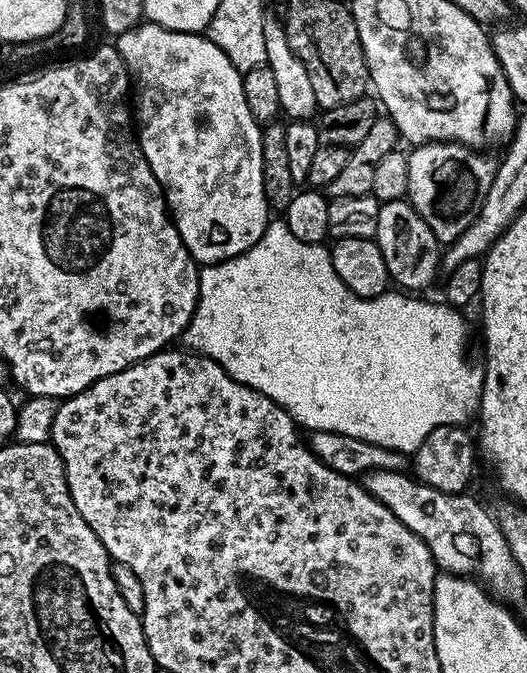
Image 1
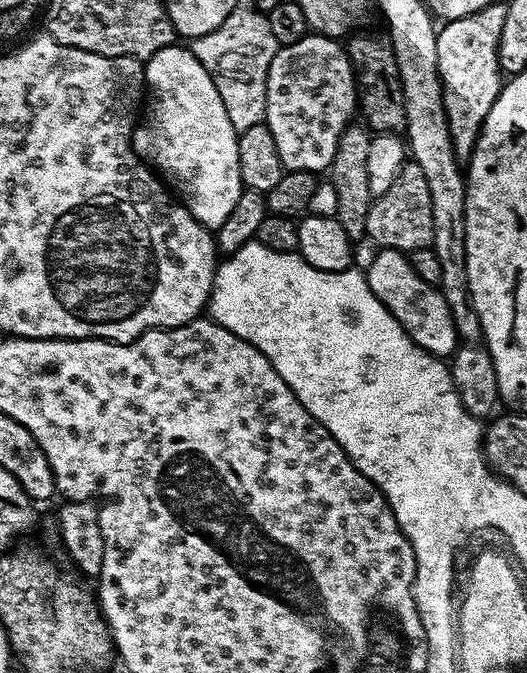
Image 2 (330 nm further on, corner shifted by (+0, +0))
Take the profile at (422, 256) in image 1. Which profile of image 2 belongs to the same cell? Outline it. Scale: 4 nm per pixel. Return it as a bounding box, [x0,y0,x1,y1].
[364,248,459,358]

